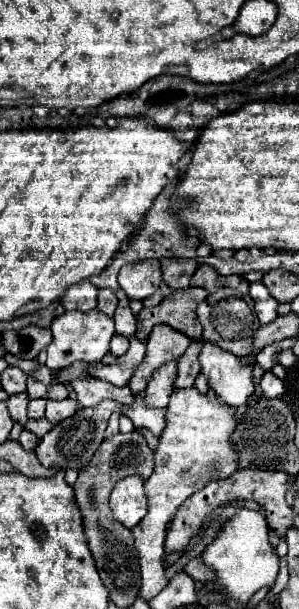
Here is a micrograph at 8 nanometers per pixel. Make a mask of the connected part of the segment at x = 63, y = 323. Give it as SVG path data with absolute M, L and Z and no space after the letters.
M96 308L90 312L64 312L62 316L52 320L52 344L48 346L48 362L46 366L50 370L60 370L66 368L70 364L74 364L76 360L82 362L100 362L102 356L108 352L110 348L110 338L114 336L114 320L102 312L98 312Z

